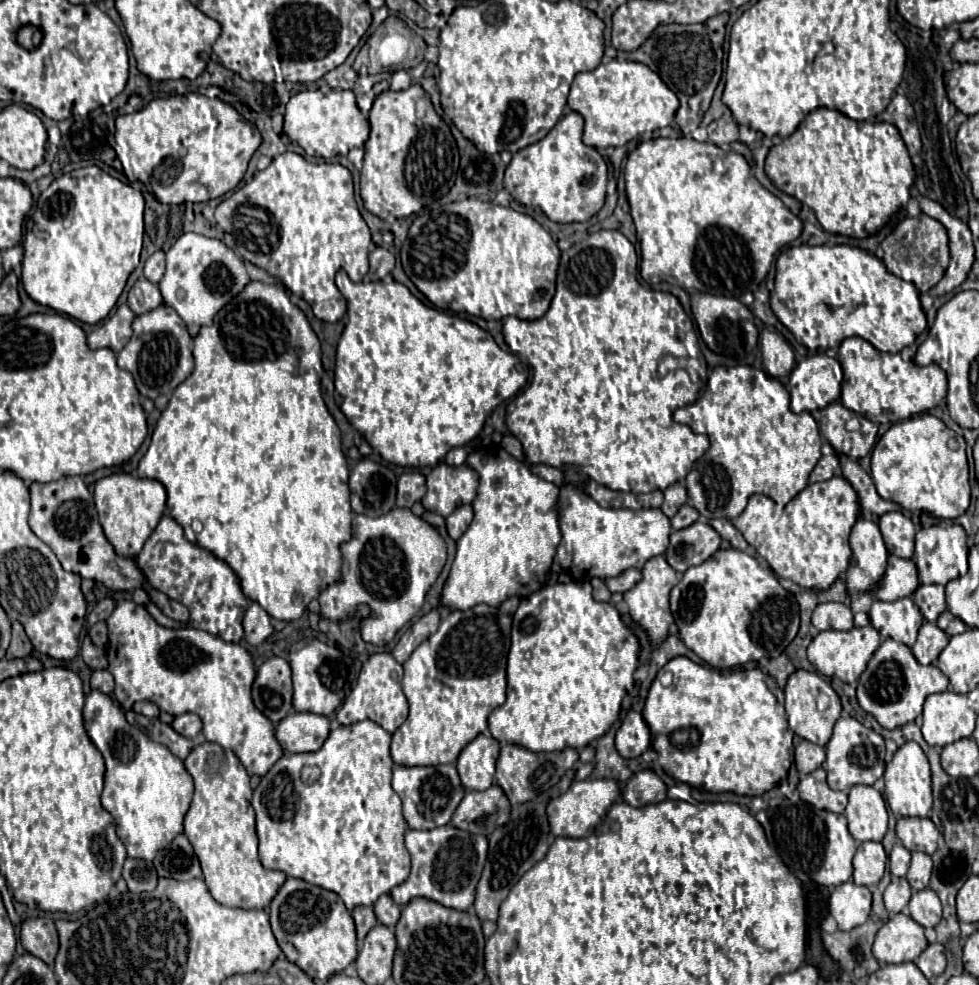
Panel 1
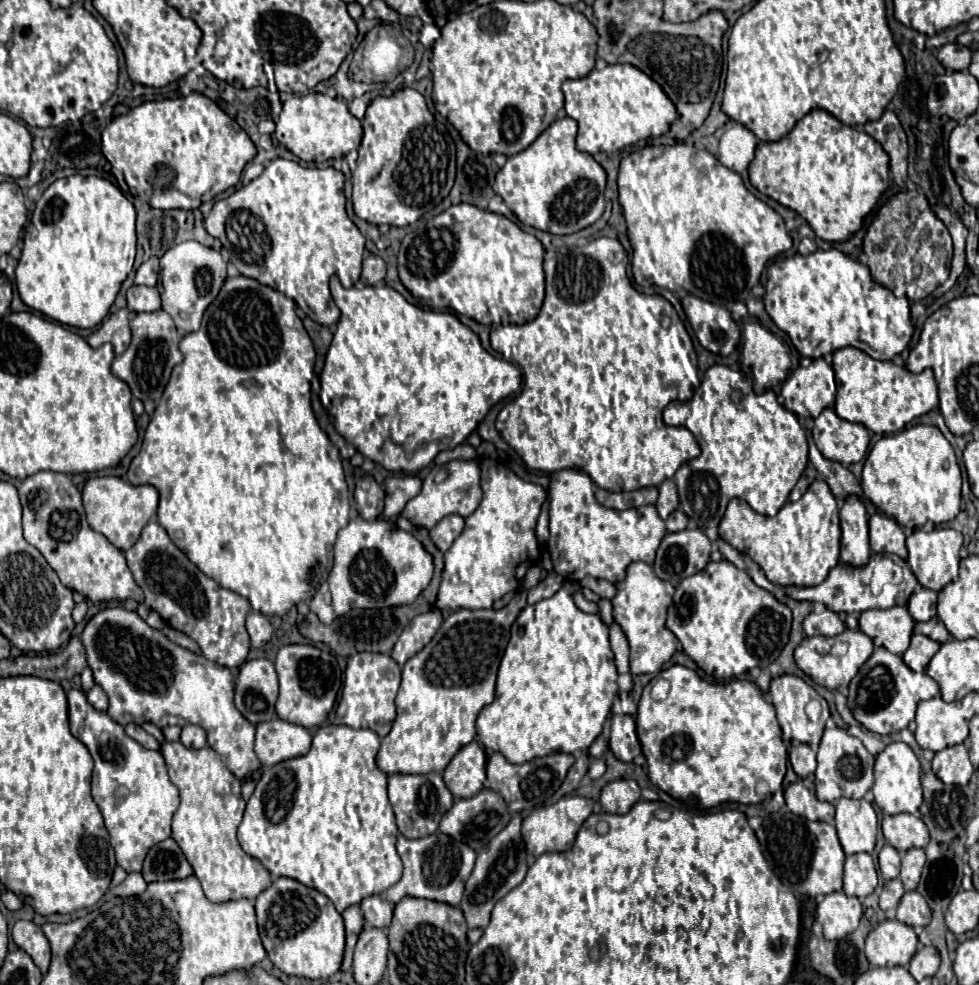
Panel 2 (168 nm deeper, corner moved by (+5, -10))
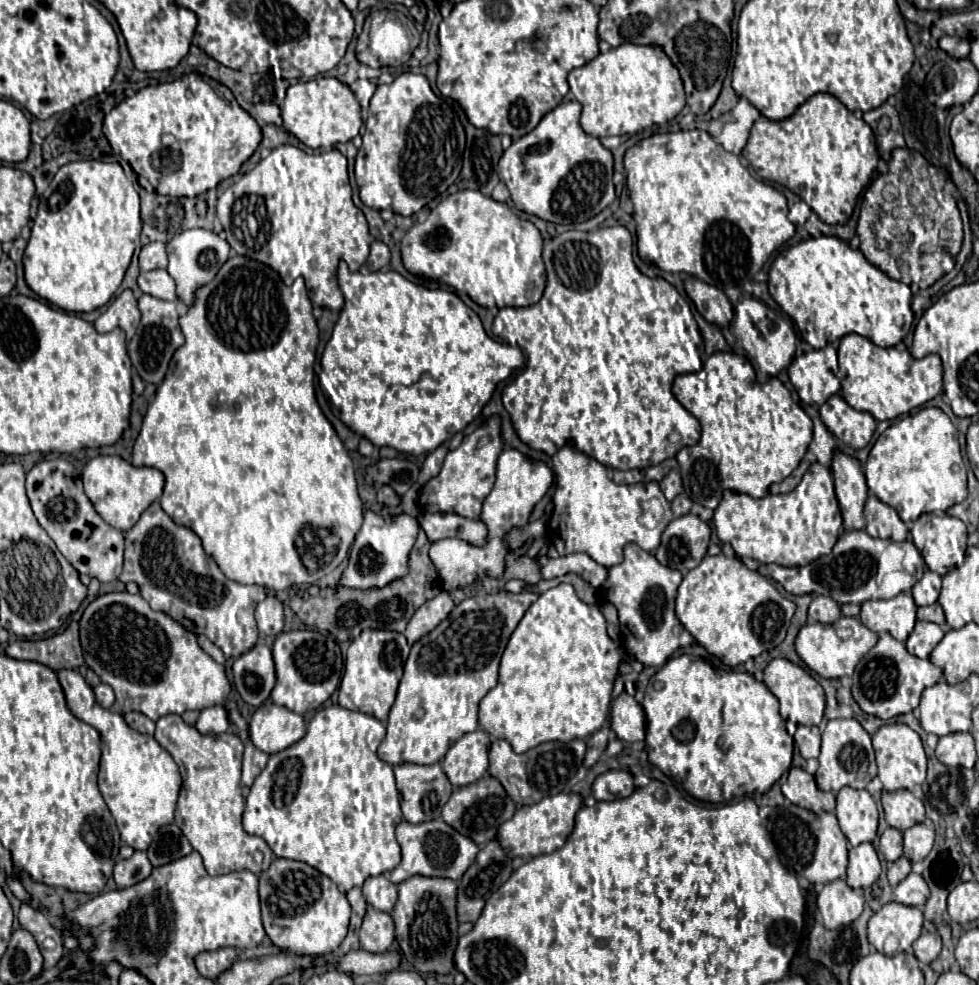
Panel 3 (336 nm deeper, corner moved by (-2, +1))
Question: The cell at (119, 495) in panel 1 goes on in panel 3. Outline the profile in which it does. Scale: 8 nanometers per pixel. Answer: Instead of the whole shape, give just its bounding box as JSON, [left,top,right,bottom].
[81,455,165,531]

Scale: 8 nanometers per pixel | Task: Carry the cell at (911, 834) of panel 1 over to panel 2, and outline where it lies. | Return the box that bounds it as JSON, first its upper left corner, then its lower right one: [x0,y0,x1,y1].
[882,812,930,852]

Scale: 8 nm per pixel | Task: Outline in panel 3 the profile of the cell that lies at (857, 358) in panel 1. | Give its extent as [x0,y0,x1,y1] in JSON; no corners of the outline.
[837,333,943,421]

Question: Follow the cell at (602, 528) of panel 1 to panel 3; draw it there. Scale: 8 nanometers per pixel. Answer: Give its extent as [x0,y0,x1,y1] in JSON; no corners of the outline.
[547,445,673,567]

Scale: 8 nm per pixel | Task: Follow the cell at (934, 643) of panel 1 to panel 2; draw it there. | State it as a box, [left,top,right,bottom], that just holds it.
[902,634,940,672]

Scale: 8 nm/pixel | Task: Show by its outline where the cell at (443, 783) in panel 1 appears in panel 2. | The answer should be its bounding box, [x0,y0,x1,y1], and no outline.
[388,774,454,838]

